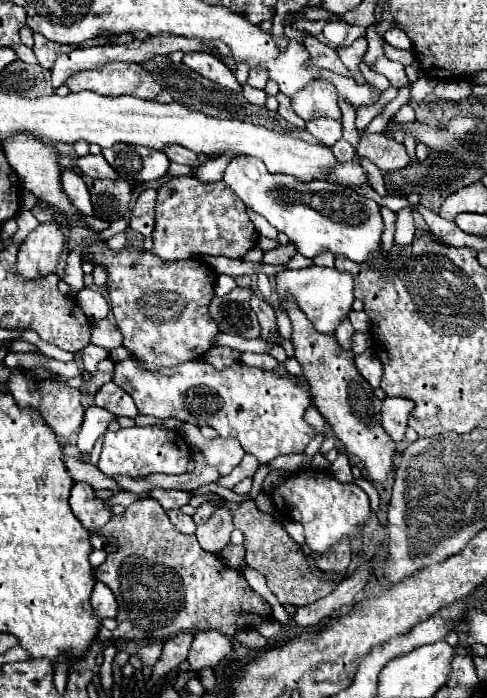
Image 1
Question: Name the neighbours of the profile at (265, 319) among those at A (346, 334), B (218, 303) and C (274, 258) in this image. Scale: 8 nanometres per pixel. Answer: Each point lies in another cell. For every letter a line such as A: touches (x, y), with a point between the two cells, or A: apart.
A: apart
B: touches (255, 314)
C: apart

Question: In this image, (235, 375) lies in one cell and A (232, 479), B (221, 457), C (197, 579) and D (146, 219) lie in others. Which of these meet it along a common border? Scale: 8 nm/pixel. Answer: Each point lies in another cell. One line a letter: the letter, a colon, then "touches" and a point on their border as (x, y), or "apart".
A: touches (254, 456)
B: touches (233, 439)
C: apart
D: apart

